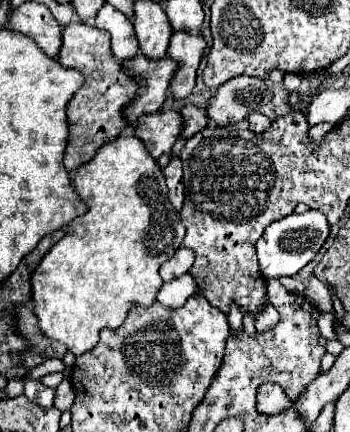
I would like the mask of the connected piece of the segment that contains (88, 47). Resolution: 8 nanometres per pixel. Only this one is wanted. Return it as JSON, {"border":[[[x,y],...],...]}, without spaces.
{"border":[[[72,22],[62,30],[62,48],[58,62],[66,68],[76,68],[86,76],[84,86],[68,104],[70,138],[64,164],[68,172],[76,172],[80,166],[88,164],[106,142],[118,138],[128,126],[124,108],[128,108],[128,104],[134,100],[138,84],[122,70],[120,62],[114,58],[108,32],[102,32],[84,22]]]}

